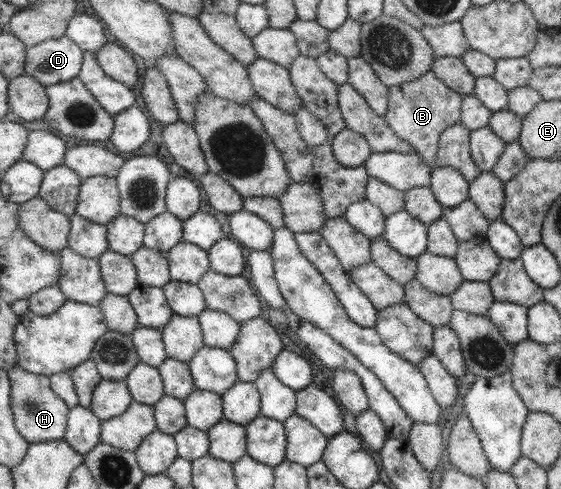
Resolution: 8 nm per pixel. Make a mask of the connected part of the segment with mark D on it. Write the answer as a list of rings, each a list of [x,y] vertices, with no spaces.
[[[67,35],[27,48],[25,72],[46,86],[80,75],[84,50]]]

